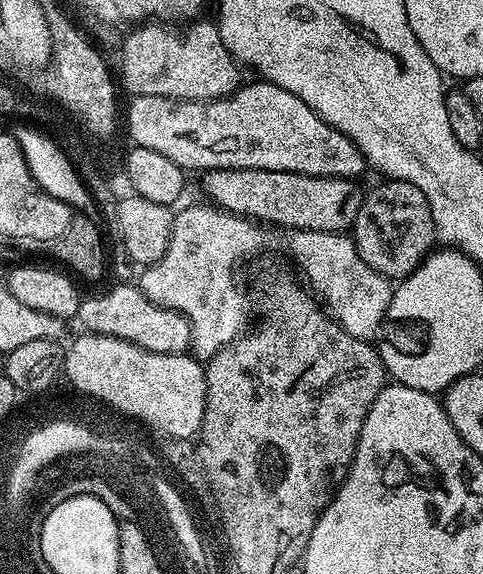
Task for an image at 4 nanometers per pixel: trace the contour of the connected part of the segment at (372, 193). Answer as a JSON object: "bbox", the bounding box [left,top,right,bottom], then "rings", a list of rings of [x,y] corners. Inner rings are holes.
{"bbox":[353,179,436,283],"rings":[[[390,179],[380,182],[376,189],[368,188],[364,192],[353,226],[353,240],[361,259],[365,259],[373,271],[392,283],[398,283],[408,277],[436,248],[435,224],[429,199],[425,199],[421,187]]]}

